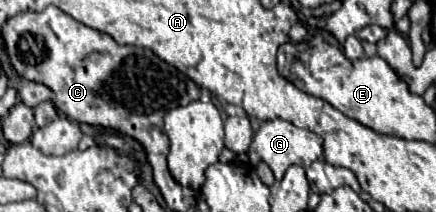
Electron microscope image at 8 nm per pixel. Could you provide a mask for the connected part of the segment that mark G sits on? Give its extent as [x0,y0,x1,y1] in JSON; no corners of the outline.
[249,118,323,180]

